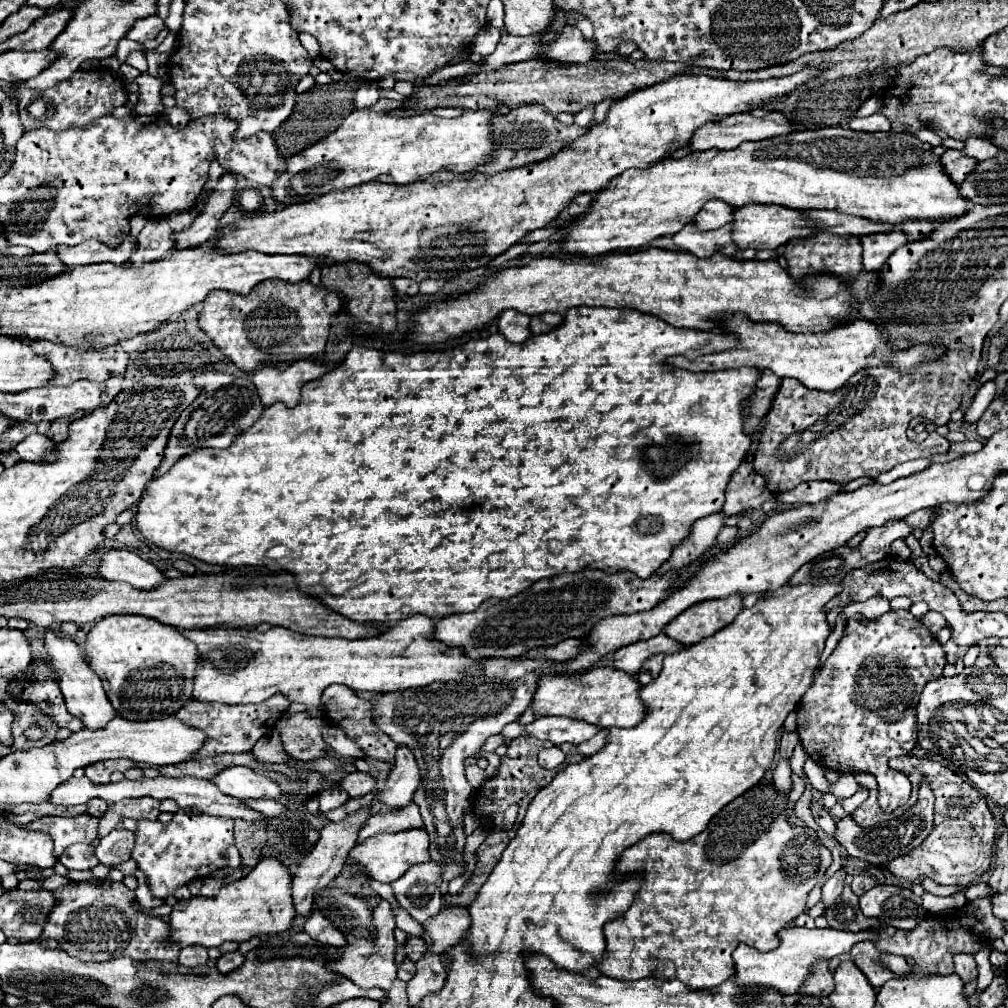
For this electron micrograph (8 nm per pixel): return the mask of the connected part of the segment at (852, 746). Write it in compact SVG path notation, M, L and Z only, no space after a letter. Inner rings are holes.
M889 610L877 620L867 620L859 614L847 620L847 632L839 640L833 654L813 678L797 710L797 734L805 752L823 768L835 772L871 772L878 783L878 802L885 812L905 806L912 785L901 772L888 765L889 758L909 754L917 746L917 702L925 682L941 676L945 652L935 636L909 612Z

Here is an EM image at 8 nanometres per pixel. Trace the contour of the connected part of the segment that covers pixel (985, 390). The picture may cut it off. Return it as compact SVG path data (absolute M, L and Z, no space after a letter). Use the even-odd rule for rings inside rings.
M991 380L991 382L985 382L985 384L979 388L979 392L975 394L973 404L971 404L969 410L965 412L965 420L967 420L967 422L977 422L977 420L981 418L981 414L985 412L985 408L989 406L989 402L993 400L993 396L995 396L995 382Z

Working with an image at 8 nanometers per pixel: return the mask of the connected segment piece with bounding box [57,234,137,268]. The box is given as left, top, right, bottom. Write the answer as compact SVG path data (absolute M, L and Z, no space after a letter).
M123 234L123 242L117 248L111 248L111 246L91 238L77 246L59 246L57 254L61 256L63 264L67 264L69 268L75 268L75 266L89 266L95 262L123 264L129 260L129 256L135 250L137 250L137 240L133 240L131 234Z

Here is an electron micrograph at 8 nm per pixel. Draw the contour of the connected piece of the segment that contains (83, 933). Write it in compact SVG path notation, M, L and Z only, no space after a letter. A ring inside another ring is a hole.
M79 882L59 888L57 896L61 896L61 904L53 908L53 916L49 916L49 924L45 924L43 938L57 940L69 956L83 962L107 960L117 956L129 956L135 960L177 962L181 948L179 944L171 942L169 922L145 914L143 930L143 914L131 906L135 894L127 886L113 884L113 898L105 898L105 888L97 888L89 882Z

